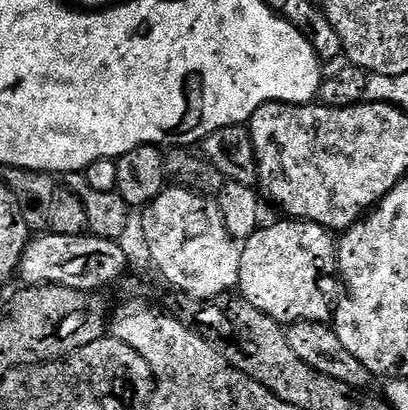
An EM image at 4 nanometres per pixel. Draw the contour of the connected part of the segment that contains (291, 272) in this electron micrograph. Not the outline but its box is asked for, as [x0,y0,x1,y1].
[239,220,337,323]

